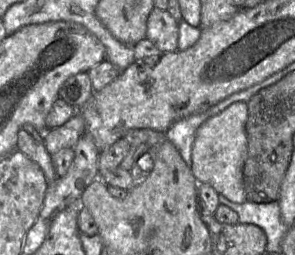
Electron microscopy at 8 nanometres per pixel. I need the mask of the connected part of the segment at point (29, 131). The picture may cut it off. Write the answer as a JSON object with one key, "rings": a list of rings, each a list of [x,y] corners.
{"rings":[[[30,124],[23,125],[18,131],[17,151],[37,163],[49,183],[58,178],[52,156],[45,147],[43,131],[37,131]]]}

